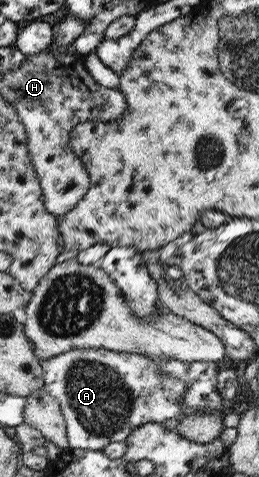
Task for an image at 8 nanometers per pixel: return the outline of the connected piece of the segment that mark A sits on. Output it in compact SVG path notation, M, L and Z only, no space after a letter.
M102 348L74 349L39 362L42 383L49 398L57 401L65 423L68 447L89 451L102 451L110 443L124 442L128 434L139 425L162 423L182 413L184 383L164 377L158 366L140 354L112 352Z

